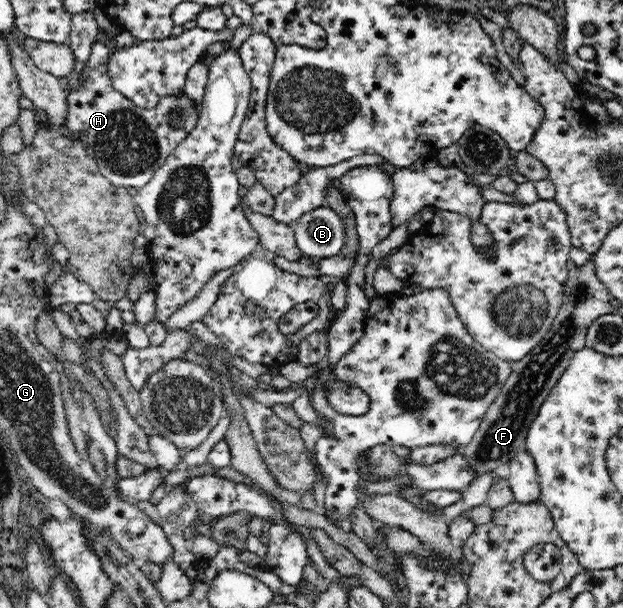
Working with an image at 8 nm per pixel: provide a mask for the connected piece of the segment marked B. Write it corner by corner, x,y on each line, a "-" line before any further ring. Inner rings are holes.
326,205
314,208
296,220
292,227
303,255
325,258
340,254
346,233
338,212

